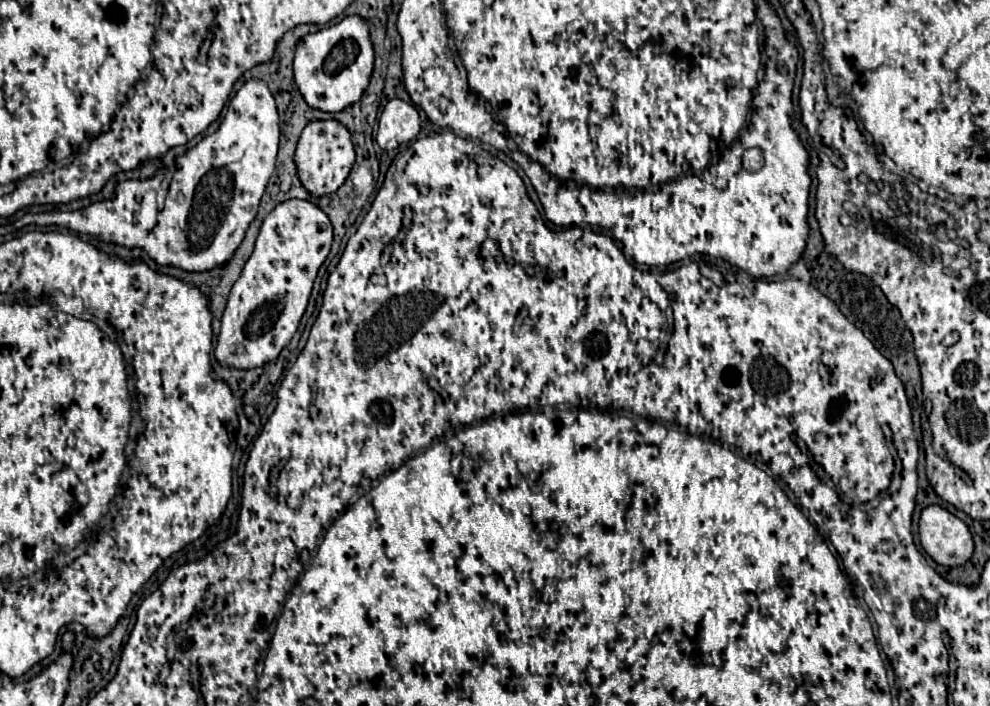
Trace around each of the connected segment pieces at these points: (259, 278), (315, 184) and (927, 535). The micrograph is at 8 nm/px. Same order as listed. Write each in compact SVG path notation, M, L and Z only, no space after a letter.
M291 198L273 208L261 224L255 250L233 284L221 318L221 332L215 346L215 358L221 364L247 370L279 356L299 328L317 270L329 256L331 242L331 220L315 202Z
M313 120L307 124L303 130L297 152L295 152L295 164L299 170L299 180L301 184L313 194L313 196L323 196L323 194L333 194L347 178L355 164L355 146L351 142L351 132L347 130L345 124L339 120Z
M937 504L921 512L919 542L941 566L963 566L973 556L973 538L965 522Z

